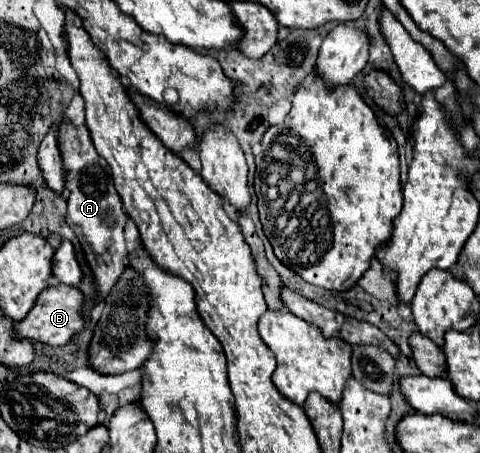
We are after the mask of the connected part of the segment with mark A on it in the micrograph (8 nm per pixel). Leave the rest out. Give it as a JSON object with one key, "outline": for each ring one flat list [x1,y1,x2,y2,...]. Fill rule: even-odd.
{"outline":[[62,118,60,150,62,150,62,158,64,158,64,168,68,170,66,188,70,190,70,196,67,199,66,222,76,232,80,244,86,252,86,260,94,272,98,294,100,294,100,298,104,298,116,284,116,278,126,268,124,256,128,252,126,252,126,244,124,244,124,224,126,224,128,216,122,208,122,200,118,196,118,192,114,190,110,166,94,150,88,128,74,128,68,118]]}

